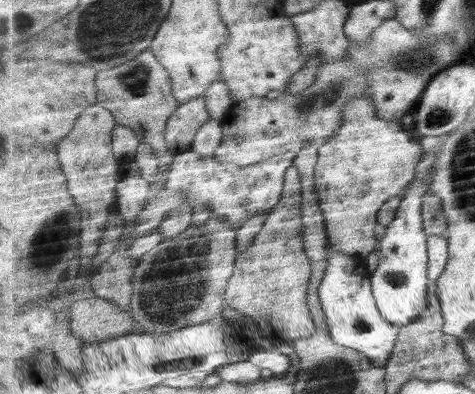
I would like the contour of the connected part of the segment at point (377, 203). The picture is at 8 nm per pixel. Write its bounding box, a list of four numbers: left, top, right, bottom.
[315,95,425,256]

